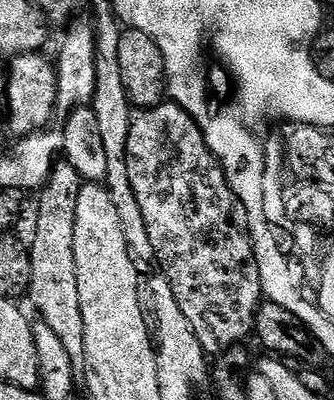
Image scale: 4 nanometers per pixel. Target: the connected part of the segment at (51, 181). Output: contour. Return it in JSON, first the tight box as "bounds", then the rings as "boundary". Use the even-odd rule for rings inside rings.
{"bounds":[28,160,84,347],"boundary":[[[65,160],[49,171],[44,187],[37,195],[38,223],[34,226],[34,244],[29,247],[31,282],[28,299],[38,309],[37,317],[56,332],[61,343],[77,347],[84,338],[84,316],[80,306],[80,288],[76,276],[74,237],[76,236],[76,204],[84,179]]]}

